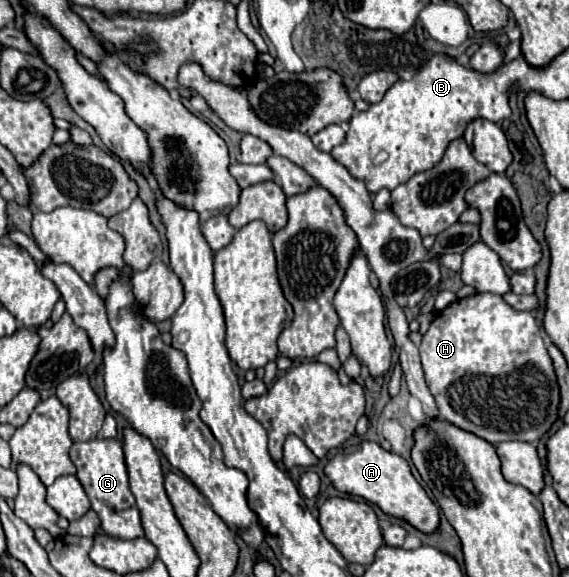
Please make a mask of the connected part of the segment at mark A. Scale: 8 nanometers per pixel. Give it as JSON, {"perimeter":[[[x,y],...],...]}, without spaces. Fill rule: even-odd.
{"perimeter":[[[364,440],[356,446],[340,450],[328,462],[324,472],[330,478],[330,482],[334,484],[334,488],[338,488],[340,492],[364,498],[364,500],[376,504],[384,514],[406,520],[408,524],[412,524],[416,530],[420,530],[424,534],[432,534],[440,528],[440,510],[428,498],[428,494],[418,484],[418,480],[412,476],[408,462],[402,456],[384,450],[376,442]]]}

